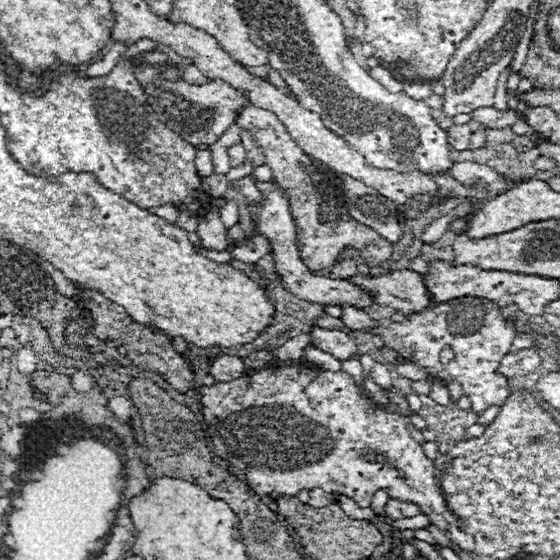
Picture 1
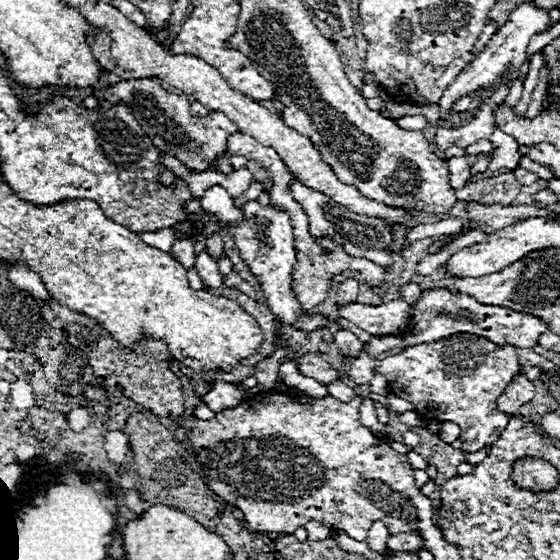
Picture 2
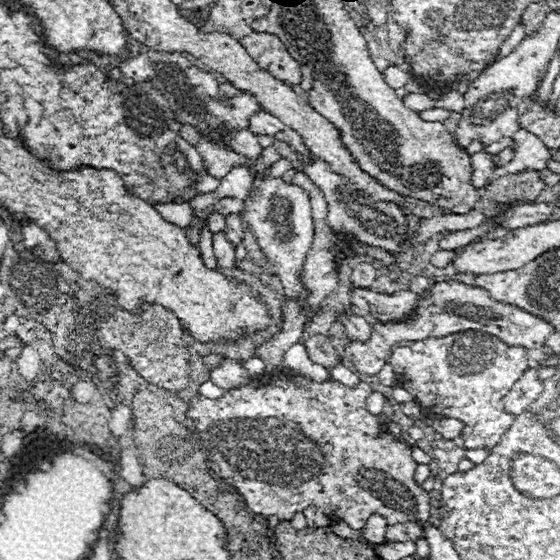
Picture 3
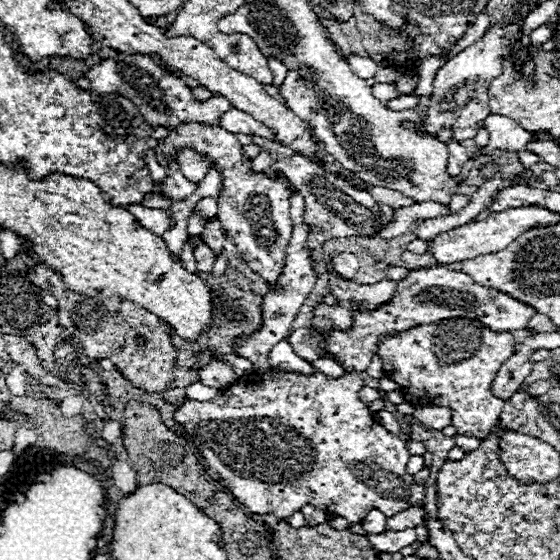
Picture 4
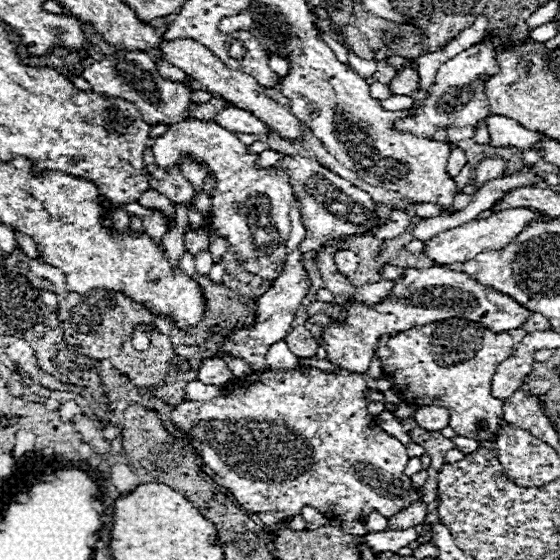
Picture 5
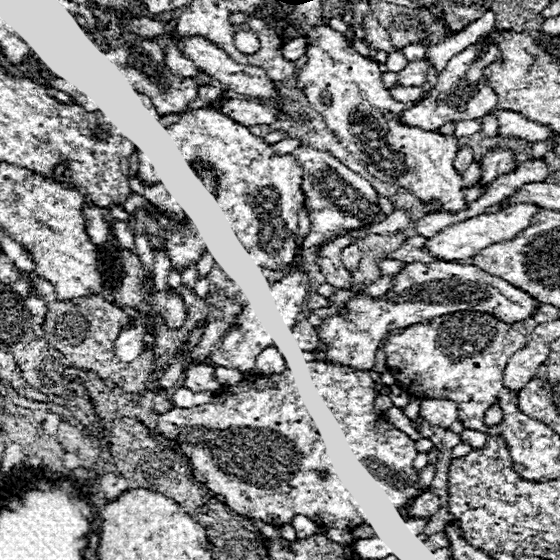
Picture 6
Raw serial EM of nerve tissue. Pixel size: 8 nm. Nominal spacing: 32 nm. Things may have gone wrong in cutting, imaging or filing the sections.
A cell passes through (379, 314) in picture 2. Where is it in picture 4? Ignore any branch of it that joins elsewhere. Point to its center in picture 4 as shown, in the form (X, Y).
(369, 296)

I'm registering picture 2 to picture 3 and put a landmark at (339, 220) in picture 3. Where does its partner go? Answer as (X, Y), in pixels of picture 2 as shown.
(320, 234)

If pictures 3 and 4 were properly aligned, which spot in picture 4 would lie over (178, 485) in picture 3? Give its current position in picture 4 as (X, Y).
(174, 489)

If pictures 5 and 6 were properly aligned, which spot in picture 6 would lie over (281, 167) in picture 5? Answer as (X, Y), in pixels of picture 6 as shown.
(291, 160)

